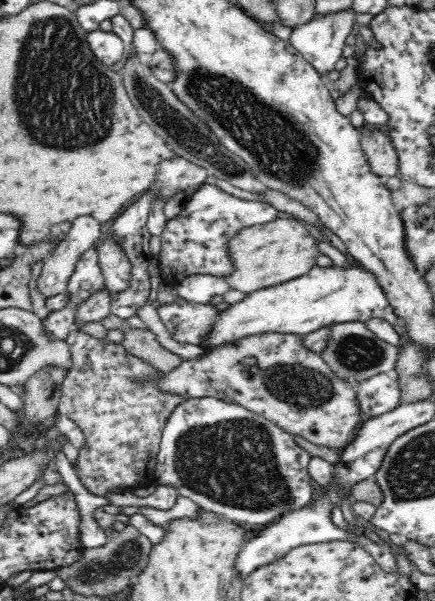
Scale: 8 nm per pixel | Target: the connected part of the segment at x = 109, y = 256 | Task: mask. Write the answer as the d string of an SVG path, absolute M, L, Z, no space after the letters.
M107 238L98 248L98 264L105 279L106 288L113 294L125 291L131 280L131 264L117 242Z

